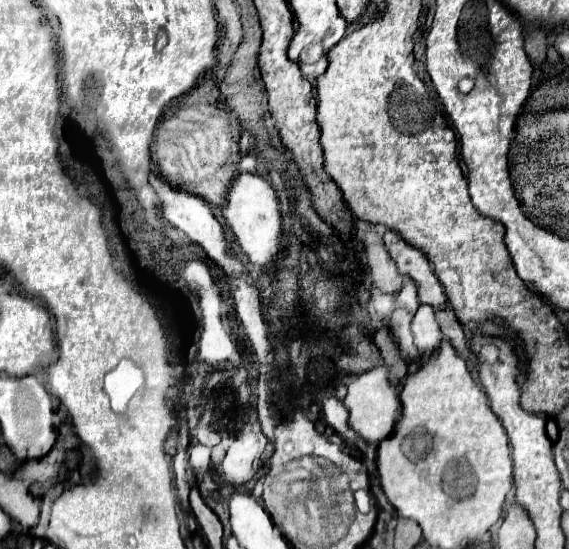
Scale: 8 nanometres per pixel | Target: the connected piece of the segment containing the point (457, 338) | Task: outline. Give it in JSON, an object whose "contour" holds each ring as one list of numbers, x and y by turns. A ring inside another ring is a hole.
{"contour":[[446,307,446,309,436,309,436,321,438,321,444,337,458,349,458,353,460,353,462,357,470,359,472,353,470,353,470,349,468,349,468,339,466,339,466,335,464,335,462,325,460,325,460,321,456,319,454,311,452,311,450,307]]}

